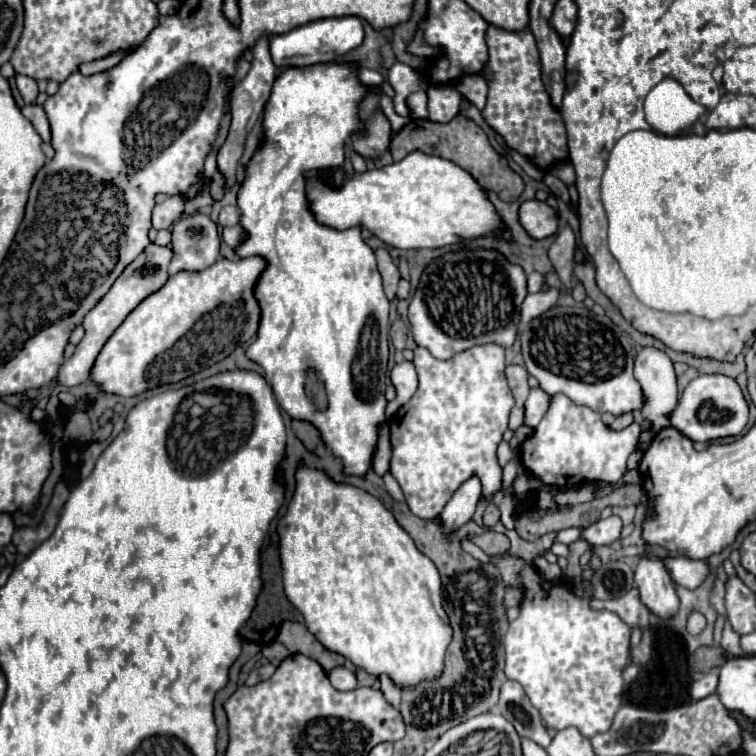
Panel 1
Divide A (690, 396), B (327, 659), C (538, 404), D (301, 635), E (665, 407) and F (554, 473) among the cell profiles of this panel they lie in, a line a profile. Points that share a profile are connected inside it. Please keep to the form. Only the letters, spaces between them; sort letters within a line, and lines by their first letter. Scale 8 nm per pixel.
A
B D
C
E
F

